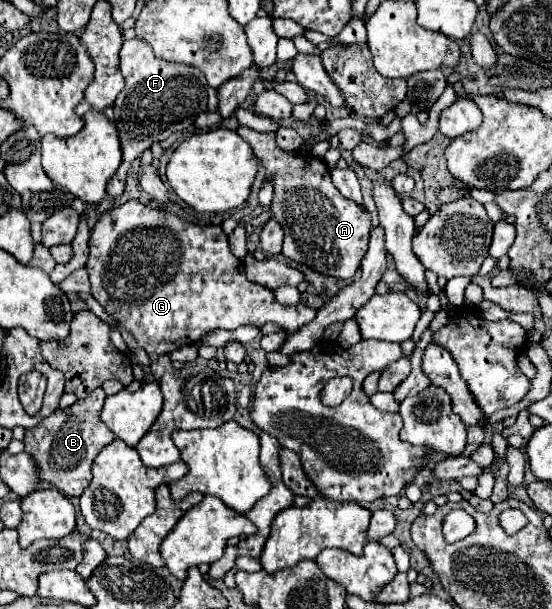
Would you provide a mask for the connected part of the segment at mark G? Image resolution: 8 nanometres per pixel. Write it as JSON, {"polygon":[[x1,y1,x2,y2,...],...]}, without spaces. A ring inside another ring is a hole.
{"polygon":[[130,200,104,212,94,224,90,230,90,258,86,262,86,270,90,274,92,296,112,316,120,330,134,336,136,344,146,350,150,360,170,354,184,344,194,344,210,330,234,330,244,324,262,328,266,322,274,322,290,336,300,330,300,326,306,326,312,318,316,318,314,308,306,304,282,306,276,302,272,290,248,282,244,262,230,252,228,236,220,226,190,224,174,214,164,214,156,208,144,206,138,200]]}

